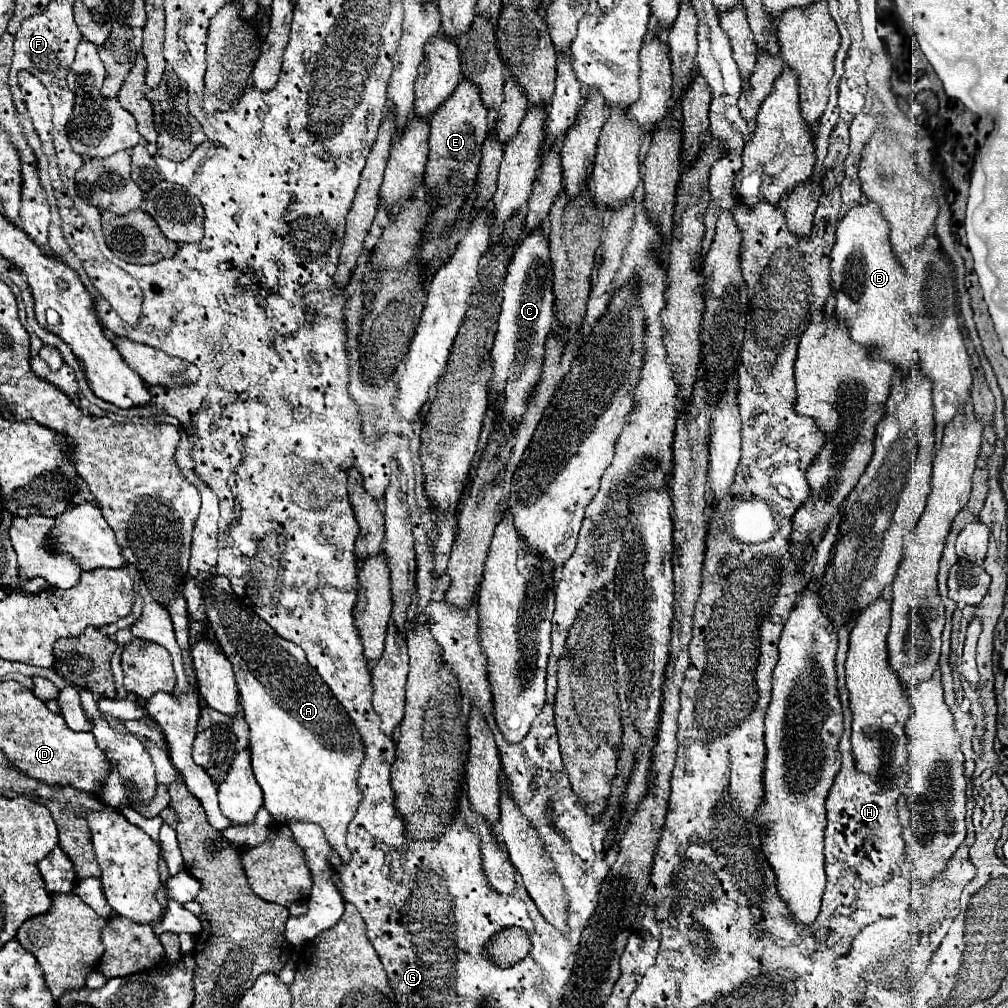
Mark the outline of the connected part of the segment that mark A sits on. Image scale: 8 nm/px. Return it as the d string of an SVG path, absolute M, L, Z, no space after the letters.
M211 575L207 581L203 581L201 591L205 591L205 613L215 633L215 639L219 641L237 675L241 707L251 731L249 747L253 773L265 795L263 807L275 821L281 823L299 821L321 825L329 845L339 853L341 861L347 861L349 851L345 847L345 833L361 801L361 791L355 783L355 775L359 763L363 761L363 745L355 725L347 717L341 703L327 689L323 679L309 667L303 651L295 643L281 639L259 615L243 605L235 597L225 577Z

